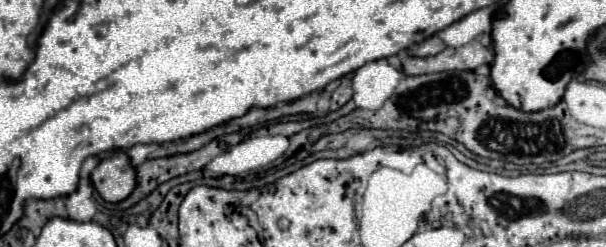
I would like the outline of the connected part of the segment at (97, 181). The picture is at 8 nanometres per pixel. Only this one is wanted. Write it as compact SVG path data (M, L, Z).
M119 151L117 155L103 159L91 173L91 183L99 195L109 203L119 203L135 189L135 167L129 157Z

